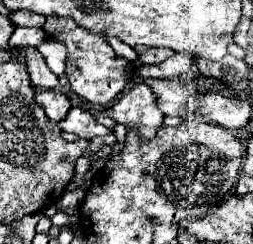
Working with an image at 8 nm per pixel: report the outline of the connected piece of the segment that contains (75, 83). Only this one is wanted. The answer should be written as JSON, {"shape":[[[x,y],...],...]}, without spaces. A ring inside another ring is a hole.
{"shape":[[[49,16],[47,22],[43,24],[43,30],[49,34],[51,40],[65,44],[67,48],[67,72],[65,74],[69,78],[71,90],[77,96],[85,98],[87,102],[99,104],[105,108],[109,102],[115,100],[119,92],[123,92],[127,84],[133,82],[133,62],[117,56],[105,36],[91,34],[89,30],[77,26],[73,18],[57,18],[57,16]]]}

